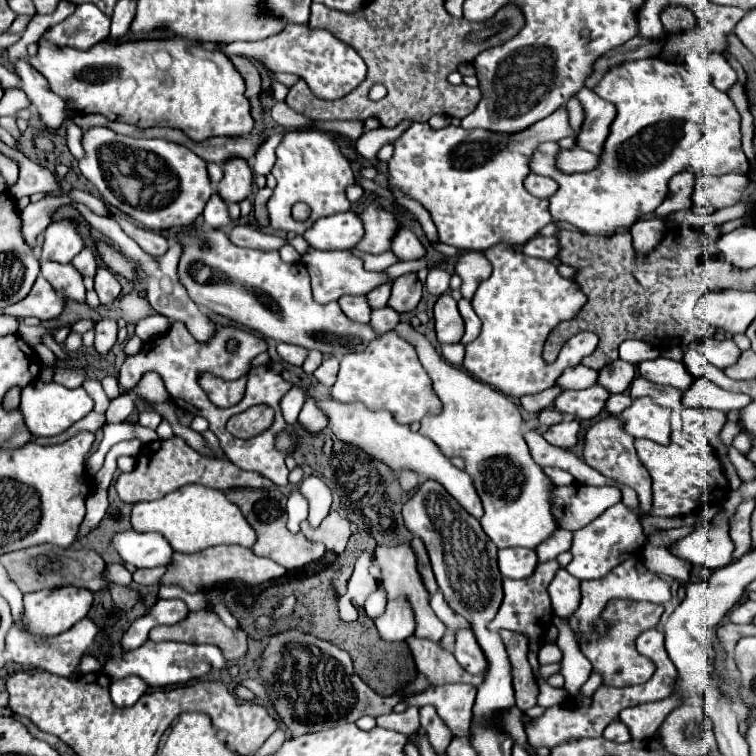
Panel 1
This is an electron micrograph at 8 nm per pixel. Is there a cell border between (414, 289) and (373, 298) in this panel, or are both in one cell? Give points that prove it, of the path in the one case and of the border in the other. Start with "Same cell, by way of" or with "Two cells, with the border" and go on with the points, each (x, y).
Two cells, with the border (387, 306), (391, 294), (392, 284)

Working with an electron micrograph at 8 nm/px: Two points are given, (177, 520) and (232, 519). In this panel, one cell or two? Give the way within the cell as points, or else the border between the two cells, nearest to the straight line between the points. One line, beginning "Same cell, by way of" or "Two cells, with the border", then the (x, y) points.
Same cell, by way of (209, 520)

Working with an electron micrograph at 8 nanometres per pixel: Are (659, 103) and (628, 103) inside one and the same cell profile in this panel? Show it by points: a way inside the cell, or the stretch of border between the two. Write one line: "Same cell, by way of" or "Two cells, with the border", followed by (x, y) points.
Same cell, by way of (634, 106)

